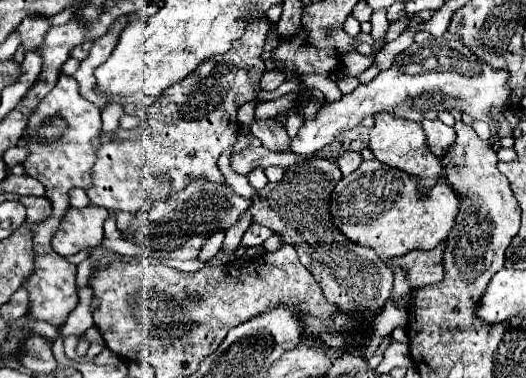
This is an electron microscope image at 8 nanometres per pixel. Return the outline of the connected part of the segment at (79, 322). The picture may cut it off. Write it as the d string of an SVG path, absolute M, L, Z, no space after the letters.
M89 284L78 291L79 304L75 310L71 310L65 326L61 328L61 334L63 338L67 336L77 336L77 334L83 334L87 328L93 326L93 310L91 310L91 296L93 296L93 290Z

